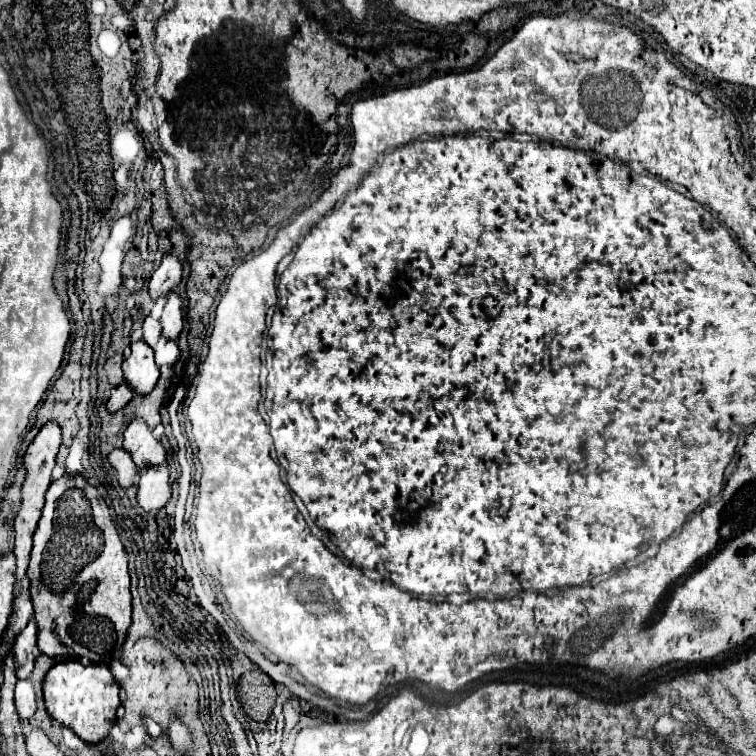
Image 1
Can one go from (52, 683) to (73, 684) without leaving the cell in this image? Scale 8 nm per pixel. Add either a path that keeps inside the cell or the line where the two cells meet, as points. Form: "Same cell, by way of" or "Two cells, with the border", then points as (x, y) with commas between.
Same cell, by way of (61, 689)

